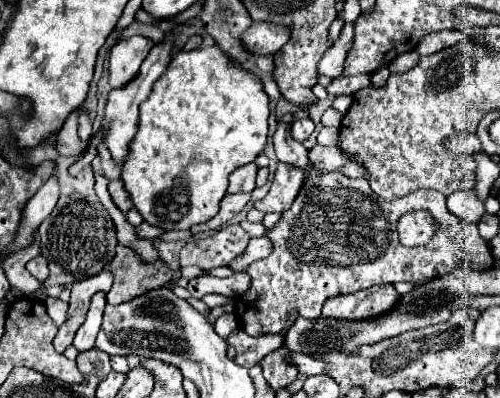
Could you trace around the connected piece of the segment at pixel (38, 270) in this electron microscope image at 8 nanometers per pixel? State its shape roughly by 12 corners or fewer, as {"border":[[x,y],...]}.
{"border":[[43,256],[27,262],[27,270],[37,278],[45,280],[47,260]]}

